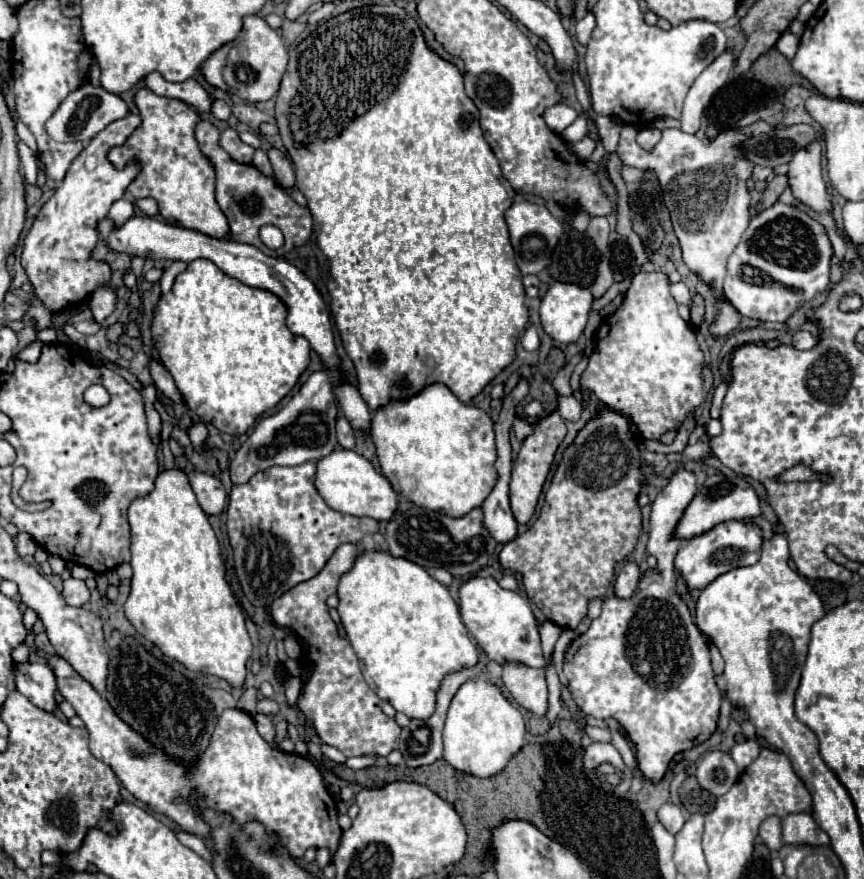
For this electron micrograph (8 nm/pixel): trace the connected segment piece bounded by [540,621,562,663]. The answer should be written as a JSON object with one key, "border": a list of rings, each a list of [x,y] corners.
{"border":[[[544,621],[540,625],[540,637],[542,637],[542,649],[544,649],[544,657],[546,657],[546,663],[550,663],[552,659],[552,653],[554,653],[554,645],[560,637],[562,629],[558,625],[554,625],[552,621]]]}

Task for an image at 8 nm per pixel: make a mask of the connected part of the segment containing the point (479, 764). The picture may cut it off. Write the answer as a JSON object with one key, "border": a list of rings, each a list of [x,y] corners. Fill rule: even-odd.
{"border":[[[484,679],[466,681],[454,695],[444,725],[444,761],[474,777],[494,777],[524,747],[522,713],[508,703],[500,689]]]}

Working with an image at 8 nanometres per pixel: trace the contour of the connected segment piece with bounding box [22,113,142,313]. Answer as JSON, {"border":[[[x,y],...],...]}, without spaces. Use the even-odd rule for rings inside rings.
{"border":[[[130,113],[104,131],[100,131],[88,147],[72,161],[62,185],[54,191],[48,203],[40,209],[30,233],[24,239],[22,265],[34,285],[36,297],[44,303],[50,313],[66,309],[82,299],[86,299],[96,287],[110,281],[110,267],[102,261],[90,259],[90,253],[98,241],[98,221],[108,217],[110,205],[124,197],[126,187],[140,173],[140,163],[132,161],[124,169],[116,169],[108,153],[112,147],[124,145],[126,139],[140,127],[140,117]]]}

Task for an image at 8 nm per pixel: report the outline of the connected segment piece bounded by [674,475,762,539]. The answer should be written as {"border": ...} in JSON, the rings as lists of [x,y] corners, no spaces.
{"border":[[[712,475],[706,479],[704,487],[696,493],[696,497],[690,501],[690,505],[682,513],[682,517],[674,529],[674,537],[676,539],[692,539],[692,537],[698,537],[702,533],[710,531],[718,523],[744,521],[744,519],[758,517],[760,513],[762,511],[760,511],[758,493],[742,477],[738,477],[738,475],[732,475],[732,477]]]}

